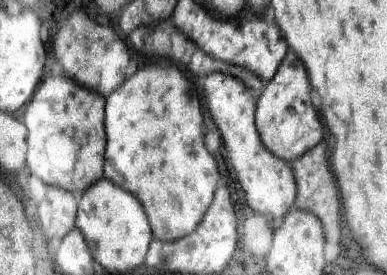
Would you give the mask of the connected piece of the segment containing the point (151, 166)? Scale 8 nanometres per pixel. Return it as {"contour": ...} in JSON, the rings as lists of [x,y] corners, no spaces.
{"contour":[[[166,60],[148,62],[120,86],[120,92],[108,96],[108,174],[104,176],[138,198],[157,241],[177,241],[194,232],[212,202],[220,176],[204,148],[202,126],[196,86]]]}

